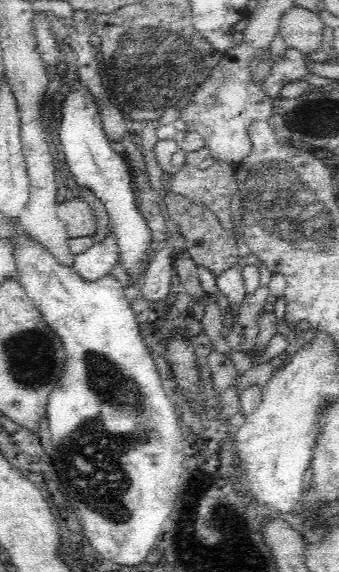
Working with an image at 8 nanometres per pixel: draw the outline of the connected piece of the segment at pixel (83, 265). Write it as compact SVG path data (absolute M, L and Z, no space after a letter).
M110 232L102 244L93 244L82 254L75 255L74 269L87 282L98 282L105 276L112 275L118 264L119 252Z

